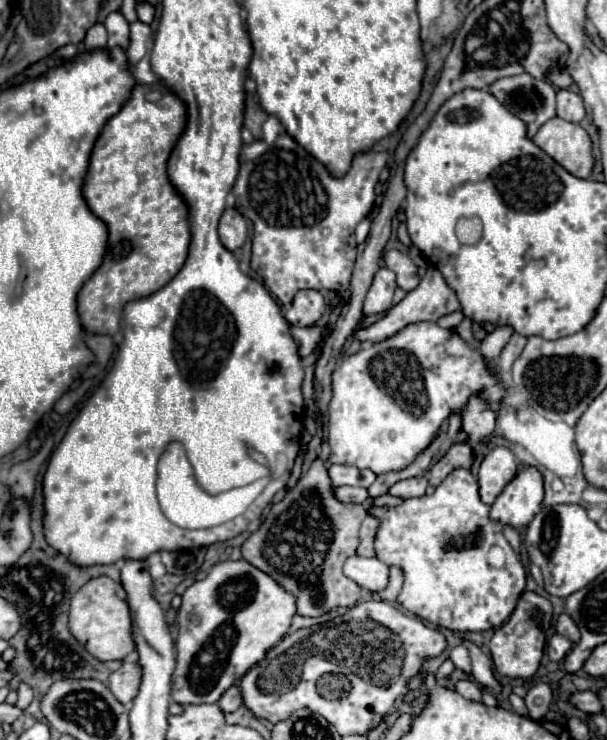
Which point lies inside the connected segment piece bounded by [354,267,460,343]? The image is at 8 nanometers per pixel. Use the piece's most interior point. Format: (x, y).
(432, 299)

